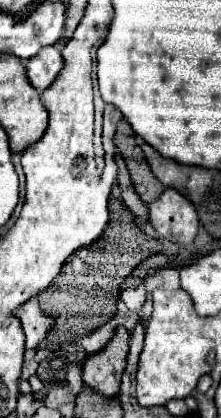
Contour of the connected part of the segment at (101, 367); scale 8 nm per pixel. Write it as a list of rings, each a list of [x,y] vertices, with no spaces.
[[[120,326],[100,352],[86,356],[82,366],[84,384],[92,386],[104,396],[116,396],[126,366],[126,354],[128,354],[128,332]]]

